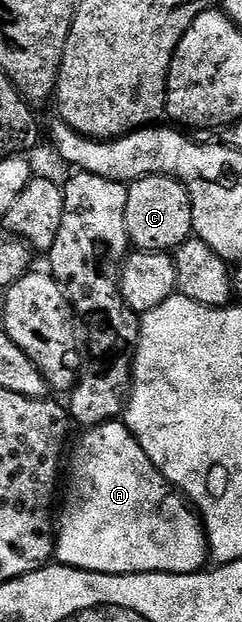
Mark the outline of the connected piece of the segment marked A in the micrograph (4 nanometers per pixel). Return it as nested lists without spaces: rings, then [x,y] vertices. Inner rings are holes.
[[[111,420],[107,424],[98,424],[96,428],[86,429],[82,433],[79,445],[71,456],[71,477],[67,480],[67,501],[63,504],[63,513],[57,516],[57,535],[55,537],[54,559],[60,565],[68,568],[80,568],[86,572],[104,572],[110,576],[134,576],[137,572],[172,572],[173,574],[185,574],[186,572],[198,572],[208,563],[209,549],[207,546],[207,531],[203,529],[203,517],[195,511],[186,496],[178,491],[174,484],[162,476],[149,462],[145,450],[133,438],[133,434],[126,424],[119,420]]]

